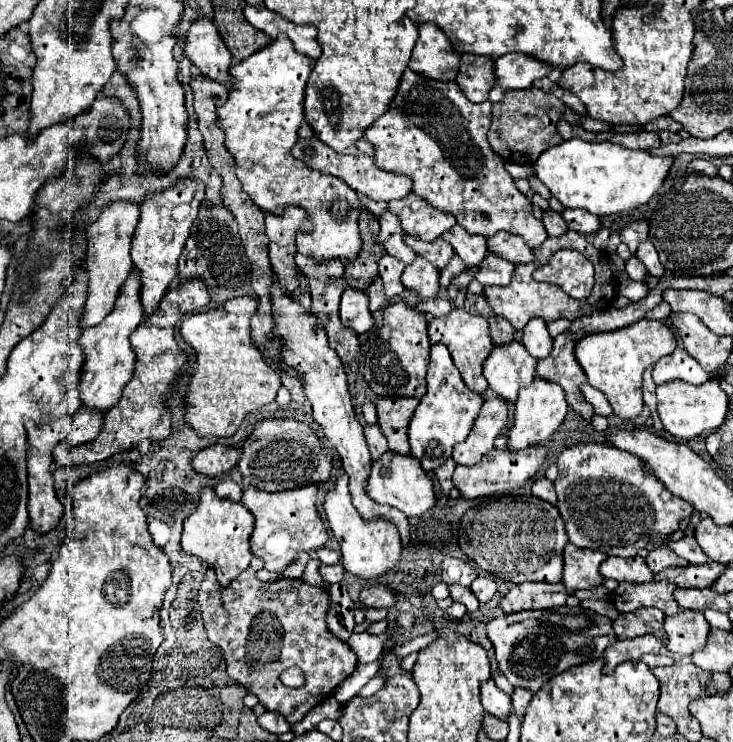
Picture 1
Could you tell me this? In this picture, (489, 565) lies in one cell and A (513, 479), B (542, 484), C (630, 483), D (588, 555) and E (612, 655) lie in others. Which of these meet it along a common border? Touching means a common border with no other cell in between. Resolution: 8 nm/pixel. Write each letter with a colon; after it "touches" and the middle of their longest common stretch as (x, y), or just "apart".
A: touches (495, 497)
B: touches (544, 500)
C: touches (563, 522)
D: touches (563, 560)
E: apart

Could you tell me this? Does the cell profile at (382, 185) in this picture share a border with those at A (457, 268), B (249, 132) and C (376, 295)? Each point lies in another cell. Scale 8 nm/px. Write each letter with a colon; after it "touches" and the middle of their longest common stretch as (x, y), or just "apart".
A: apart
B: touches (320, 171)
C: apart

